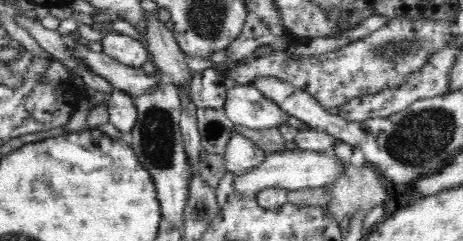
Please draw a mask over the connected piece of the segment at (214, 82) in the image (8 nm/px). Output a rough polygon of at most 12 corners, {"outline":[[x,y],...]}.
{"outline":[[215,67],[193,73],[197,107],[224,108],[226,78]]}

